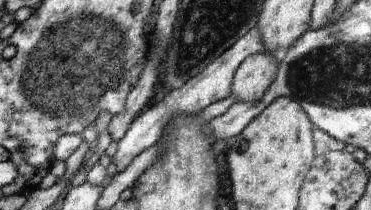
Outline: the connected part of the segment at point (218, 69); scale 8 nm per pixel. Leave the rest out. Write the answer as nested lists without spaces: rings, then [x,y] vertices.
[[[253,27],[243,38],[239,38],[231,48],[228,48],[219,58],[216,58],[197,76],[193,76],[189,82],[185,82],[181,88],[175,89],[169,92],[161,102],[151,106],[151,108],[145,108],[138,117],[131,123],[129,130],[125,133],[125,136],[117,143],[117,151],[112,158],[117,166],[117,174],[121,174],[123,170],[129,168],[129,164],[141,154],[145,152],[151,146],[159,143],[159,138],[165,130],[165,126],[179,114],[197,114],[202,111],[206,106],[223,100],[231,95],[231,88],[233,88],[233,77],[235,71],[239,68],[239,65],[253,54],[265,52],[265,46],[261,42],[261,34],[256,27]]]

